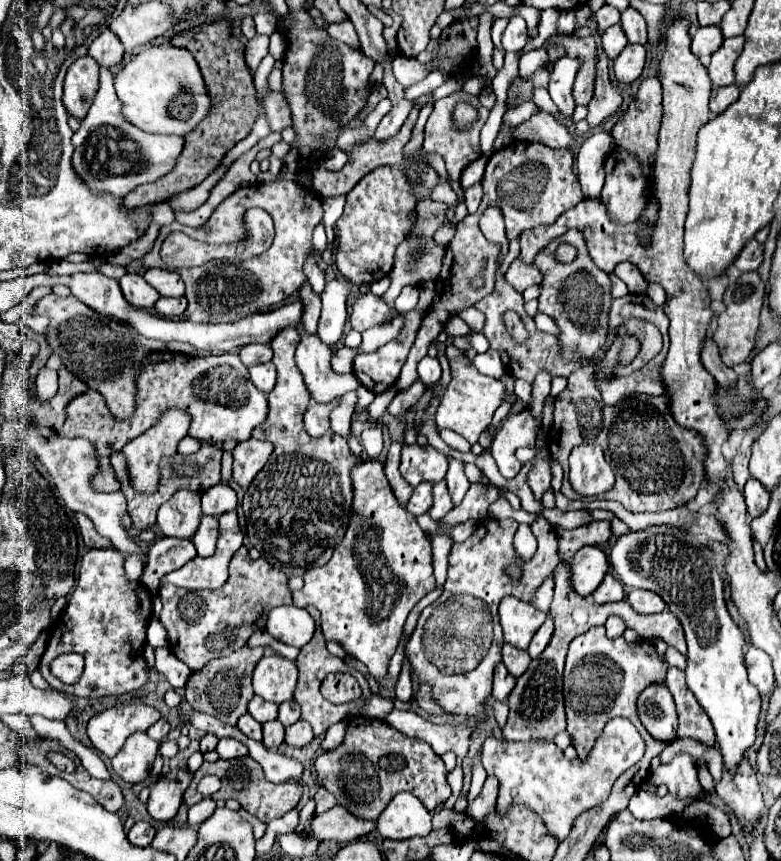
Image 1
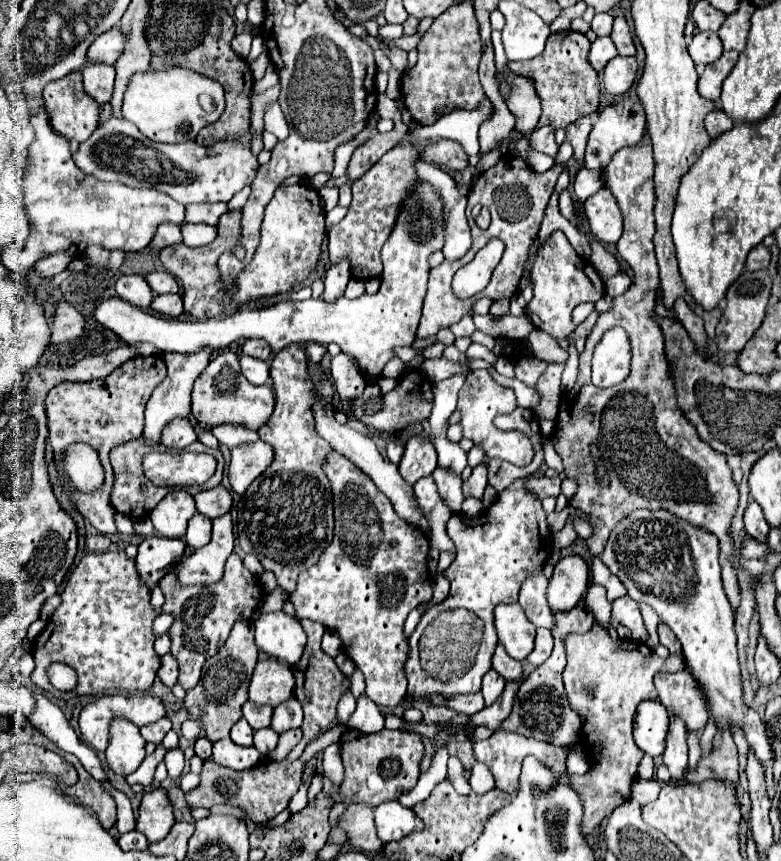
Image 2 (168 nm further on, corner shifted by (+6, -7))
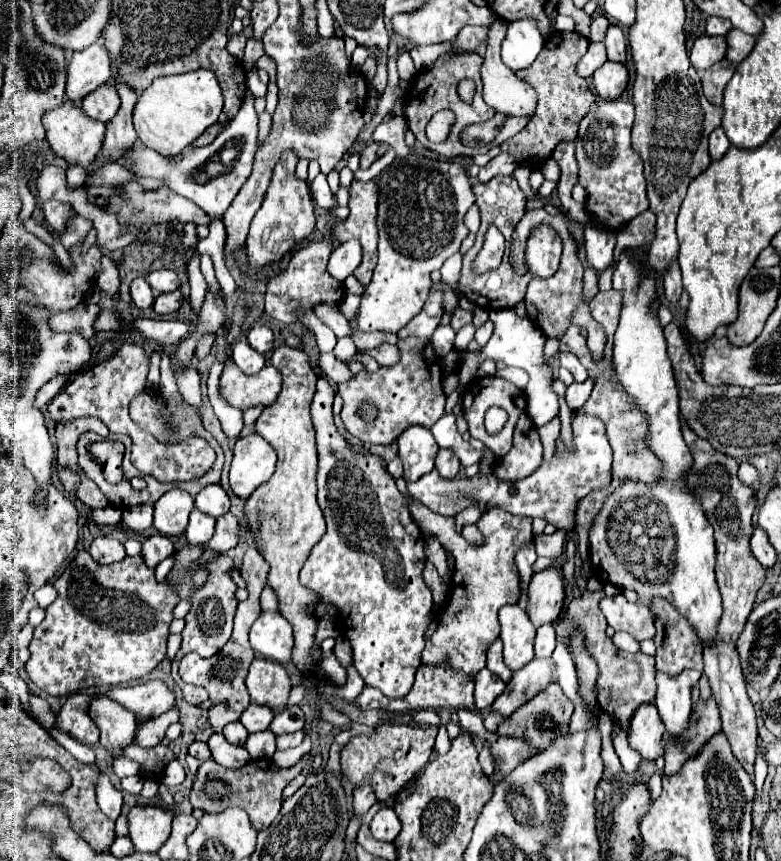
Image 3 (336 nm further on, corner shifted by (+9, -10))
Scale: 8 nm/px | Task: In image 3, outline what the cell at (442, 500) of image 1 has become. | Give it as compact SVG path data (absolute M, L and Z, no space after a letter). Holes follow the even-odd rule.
M438 451L438 457L436 457L436 469L440 473L440 477L444 479L452 479L456 477L458 469L460 469L460 461L456 459L456 455L452 455L452 451Z

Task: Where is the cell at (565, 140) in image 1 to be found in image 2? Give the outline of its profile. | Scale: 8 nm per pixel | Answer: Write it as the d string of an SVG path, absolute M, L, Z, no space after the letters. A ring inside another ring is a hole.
M503 66L501 78L497 78L497 84L507 84L511 90L505 104L517 120L515 130L531 134L541 116L541 100L535 92L533 80L529 76L519 76L511 72L507 66Z

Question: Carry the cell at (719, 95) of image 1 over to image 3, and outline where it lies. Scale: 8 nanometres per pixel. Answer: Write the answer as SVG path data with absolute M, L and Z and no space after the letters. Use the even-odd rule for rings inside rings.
M722 127L714 129L710 133L710 157L712 159L720 159L728 151L728 147L730 147L730 141L728 141L724 129Z

